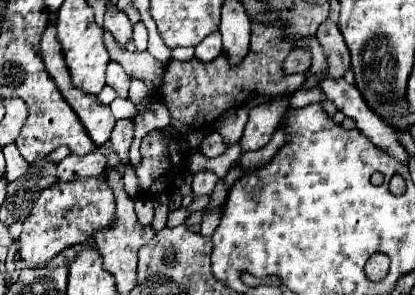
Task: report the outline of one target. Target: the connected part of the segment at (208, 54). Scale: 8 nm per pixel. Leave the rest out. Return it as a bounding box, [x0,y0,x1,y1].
[196,33,222,61]

